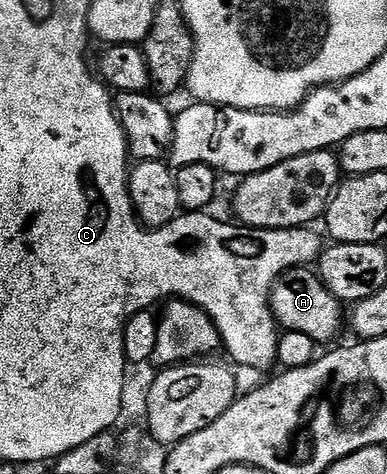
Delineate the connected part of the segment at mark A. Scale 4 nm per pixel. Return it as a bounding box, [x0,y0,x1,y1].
[272,266,346,346]

